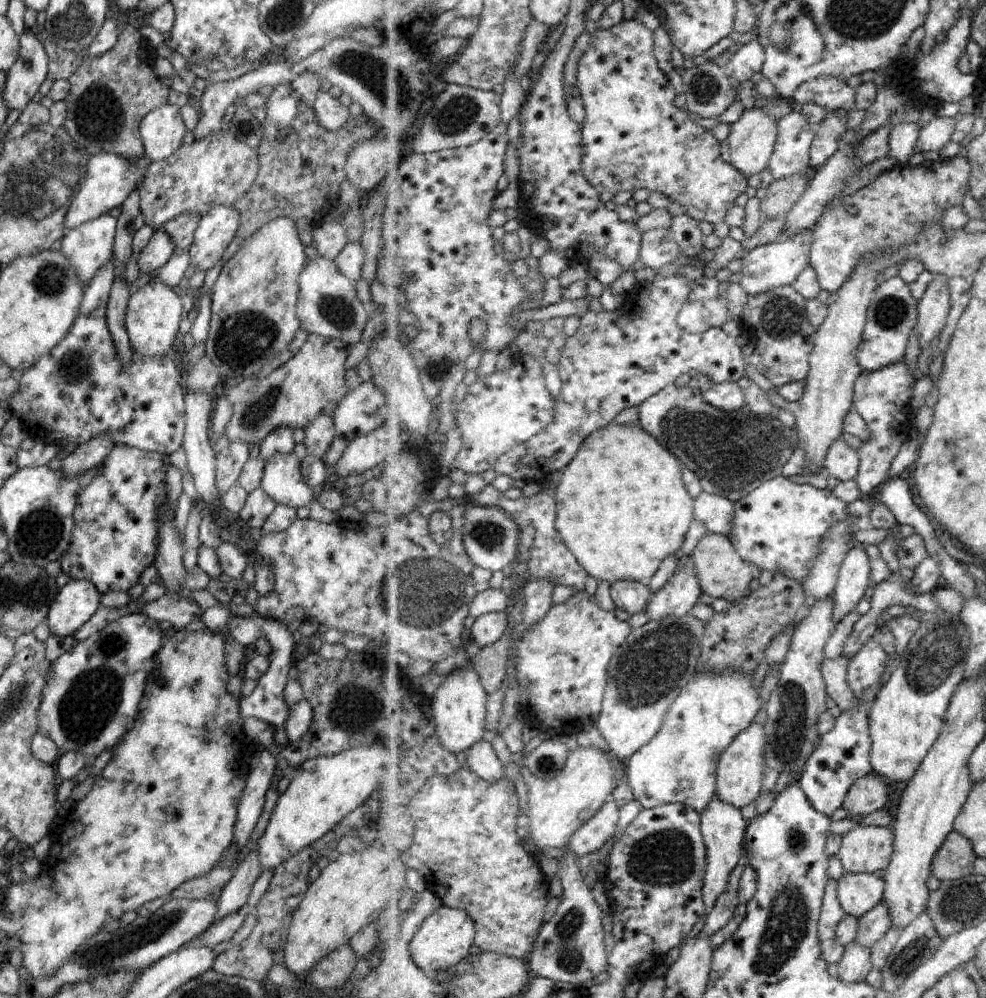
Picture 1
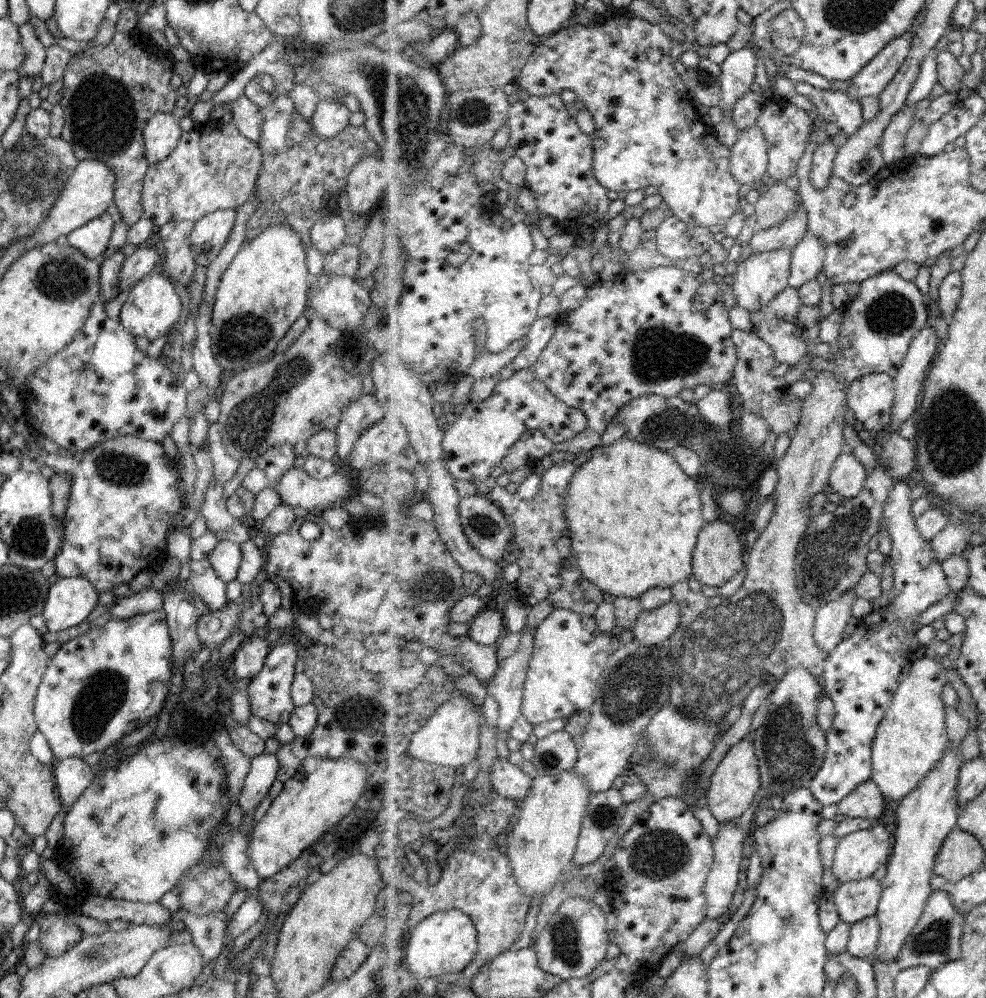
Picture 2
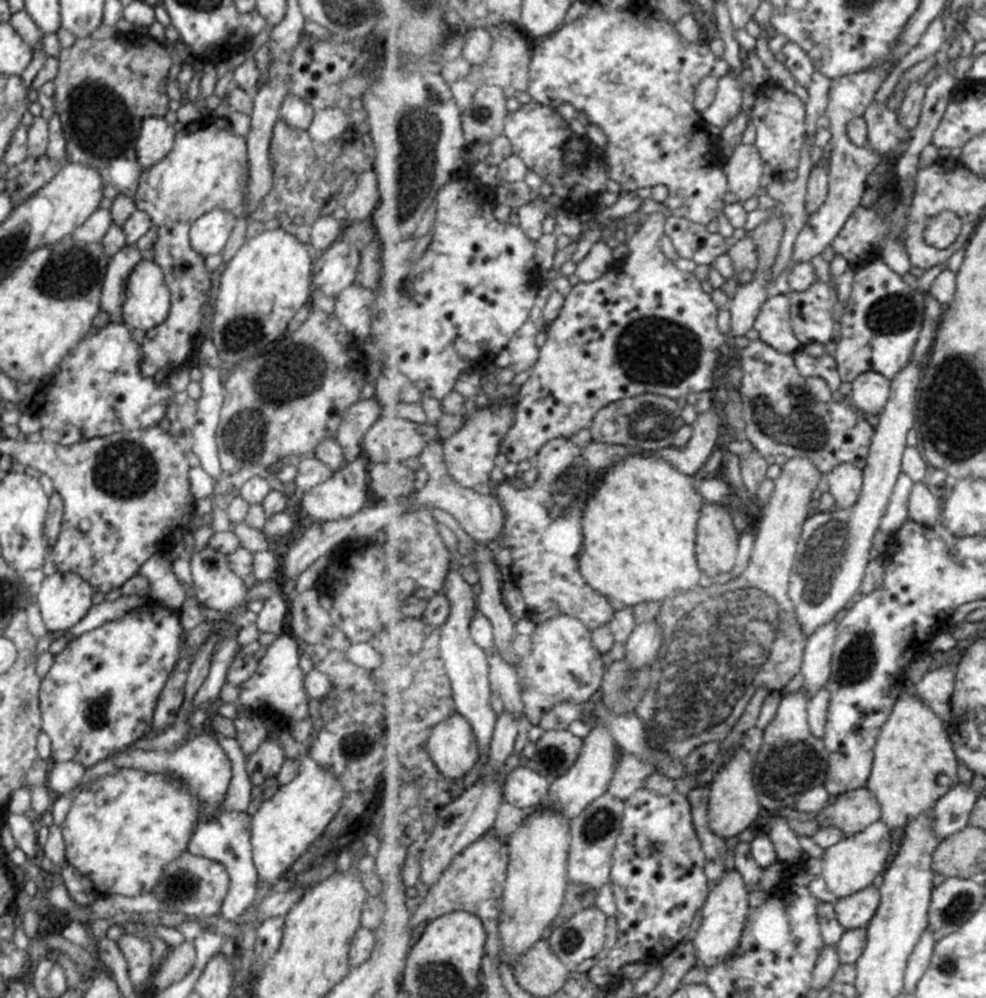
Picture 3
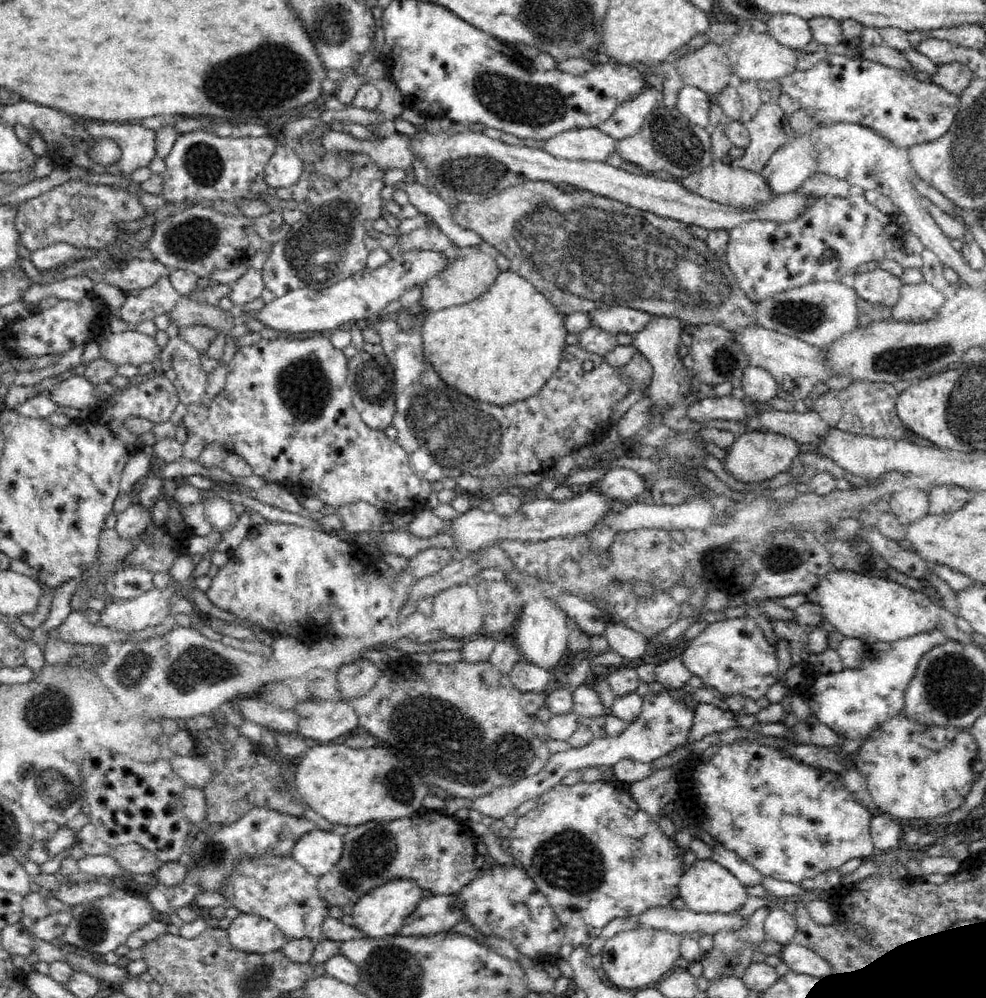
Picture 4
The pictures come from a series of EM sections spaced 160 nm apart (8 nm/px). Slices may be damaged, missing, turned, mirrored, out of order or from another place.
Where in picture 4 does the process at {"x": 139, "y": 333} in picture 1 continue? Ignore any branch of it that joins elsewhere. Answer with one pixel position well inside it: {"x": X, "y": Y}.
{"x": 380, "y": 914}

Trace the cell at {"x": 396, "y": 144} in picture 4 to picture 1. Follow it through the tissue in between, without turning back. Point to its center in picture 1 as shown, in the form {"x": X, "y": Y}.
{"x": 842, "y": 462}

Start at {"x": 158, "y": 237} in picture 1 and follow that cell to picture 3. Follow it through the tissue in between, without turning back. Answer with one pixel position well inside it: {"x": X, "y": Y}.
{"x": 119, "y": 266}

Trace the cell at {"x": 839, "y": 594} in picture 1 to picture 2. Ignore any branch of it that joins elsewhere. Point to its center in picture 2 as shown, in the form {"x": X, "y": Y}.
{"x": 831, "y": 621}

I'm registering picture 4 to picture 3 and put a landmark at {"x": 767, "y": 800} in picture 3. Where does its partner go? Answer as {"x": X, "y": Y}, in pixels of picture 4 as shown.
{"x": 705, "y": 151}

